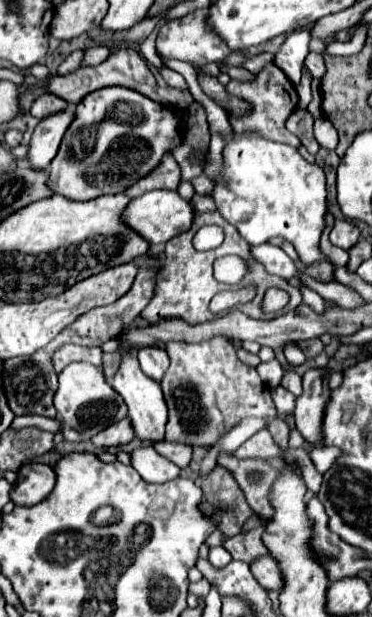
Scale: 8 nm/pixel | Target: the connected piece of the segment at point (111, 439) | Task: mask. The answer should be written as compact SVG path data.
M122 418L120 422L108 426L106 430L98 432L90 442L98 448L102 446L122 446L122 444L128 444L130 440L134 438L134 428L130 424L128 418Z

